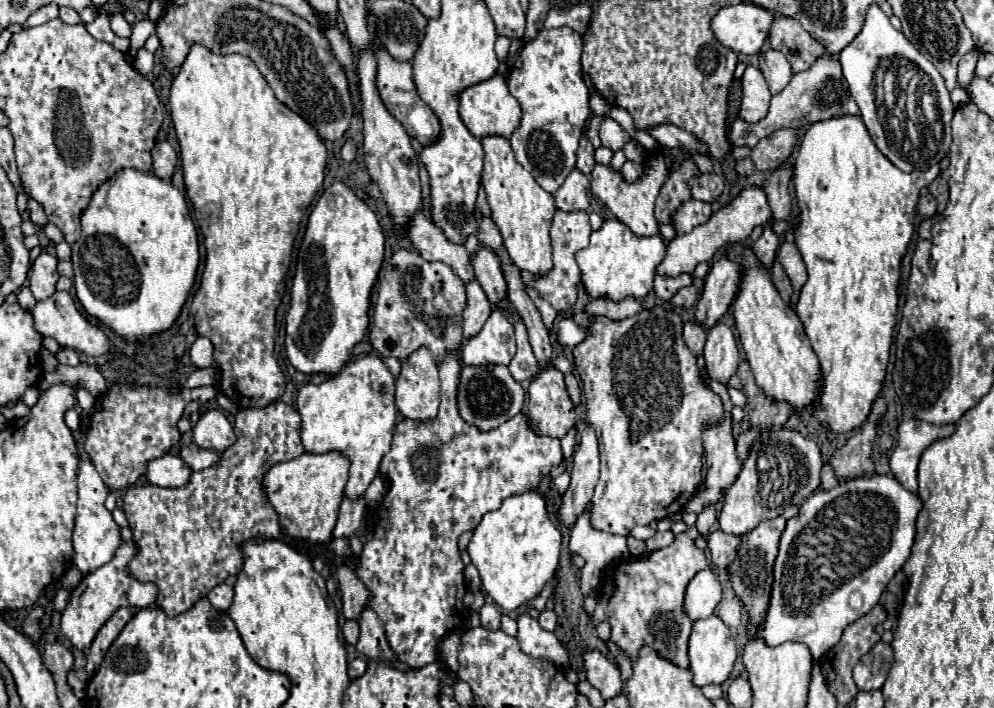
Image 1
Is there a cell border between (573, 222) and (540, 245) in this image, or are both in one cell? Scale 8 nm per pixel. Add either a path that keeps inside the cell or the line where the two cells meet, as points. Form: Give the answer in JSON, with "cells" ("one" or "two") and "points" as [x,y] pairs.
{"cells":"two","points":[[549,272],[549,270],[553,269],[552,240],[549,232],[552,224],[552,219],[554,218],[554,215],[556,214],[557,210]]}

